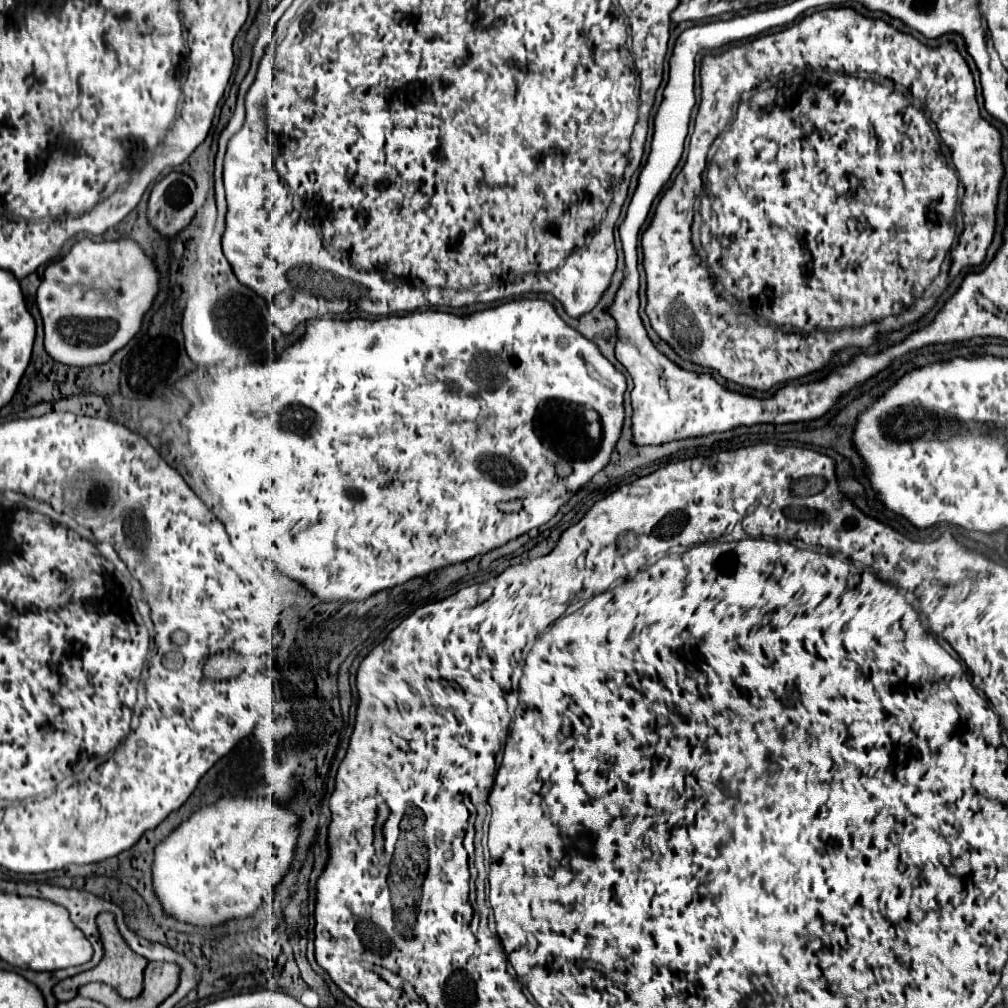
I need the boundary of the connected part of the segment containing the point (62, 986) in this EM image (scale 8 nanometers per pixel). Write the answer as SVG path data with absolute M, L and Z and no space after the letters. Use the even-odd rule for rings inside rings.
M103 912L97 916L97 928L99 928L99 934L101 934L101 940L103 940L103 948L105 948L105 954L103 954L103 960L93 968L93 970L87 970L83 974L77 974L73 978L65 978L61 982L55 984L53 988L53 994L59 1002L67 1002L71 998L75 998L79 986L83 984L89 984L89 982L103 982L103 984L109 984L111 988L115 988L119 992L119 996L123 998L135 998L141 994L143 990L143 970L147 966L147 960L143 956L137 956L127 944L125 940L121 938L117 926L115 926L115 918L113 914L109 912Z

